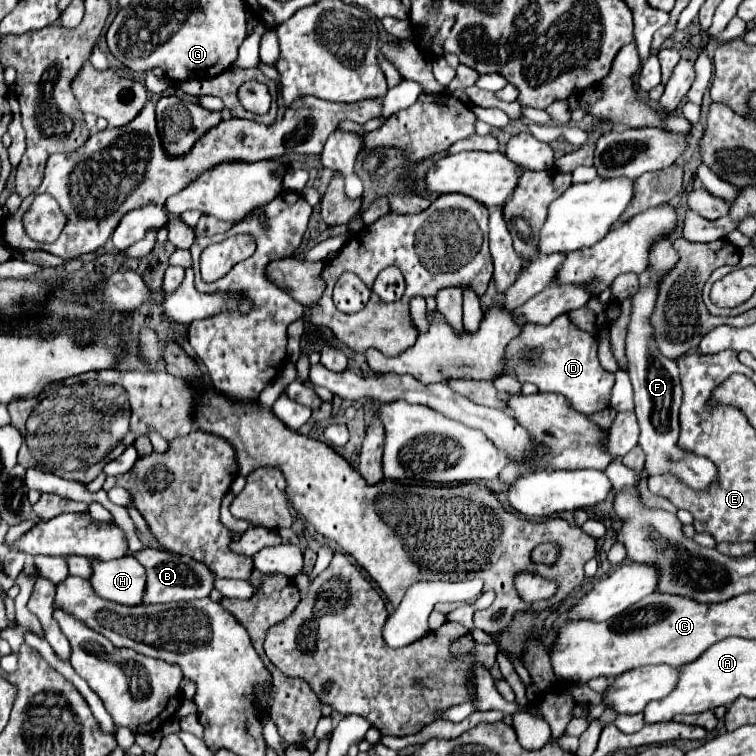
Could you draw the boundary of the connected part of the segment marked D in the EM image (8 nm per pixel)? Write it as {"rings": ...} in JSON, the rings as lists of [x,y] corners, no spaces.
{"rings":[[[567,314],[557,316],[547,326],[523,326],[521,334],[513,338],[513,342],[505,350],[505,368],[503,372],[509,376],[515,376],[519,382],[531,382],[541,392],[557,392],[563,394],[573,410],[579,410],[581,414],[595,414],[597,410],[605,410],[609,406],[611,388],[615,384],[615,376],[607,372],[597,358],[597,338],[593,334],[587,334],[571,324]]]}

